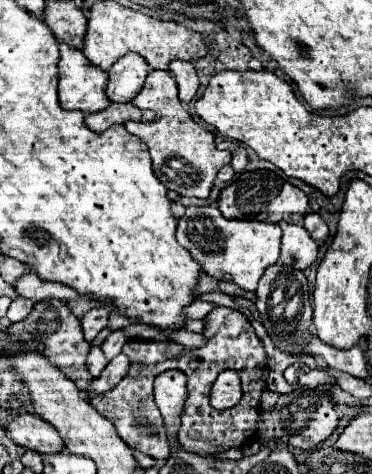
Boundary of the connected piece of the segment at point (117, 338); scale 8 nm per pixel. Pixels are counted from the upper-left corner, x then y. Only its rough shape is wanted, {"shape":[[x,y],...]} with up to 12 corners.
{"shape":[[114,331],[100,345],[106,359],[122,351],[128,339],[122,331]]}

